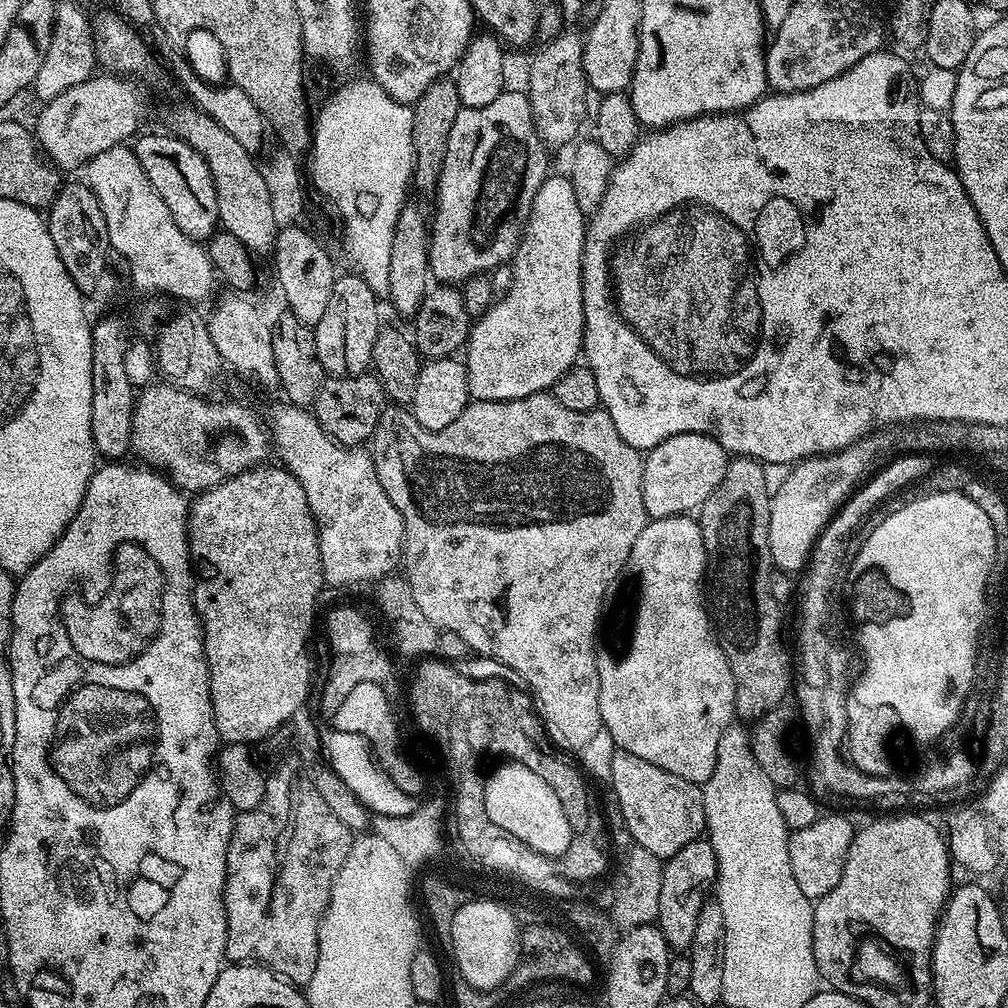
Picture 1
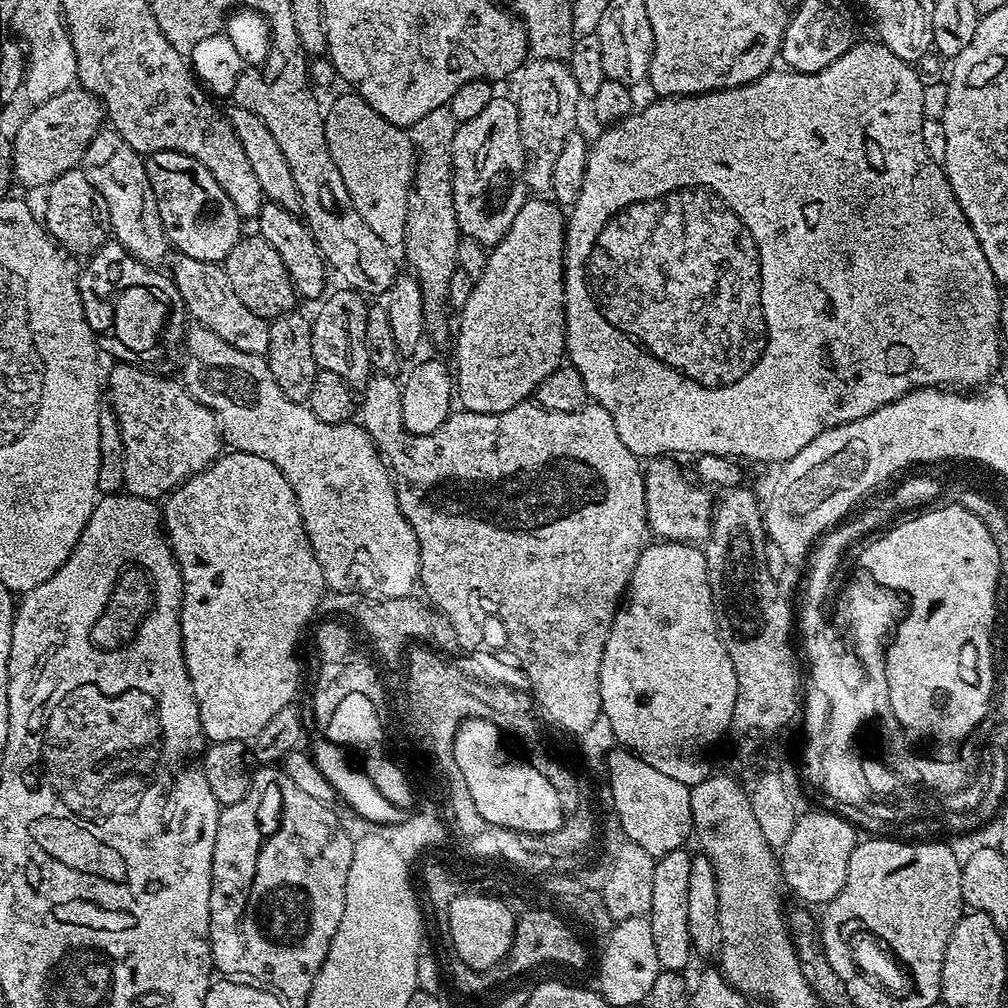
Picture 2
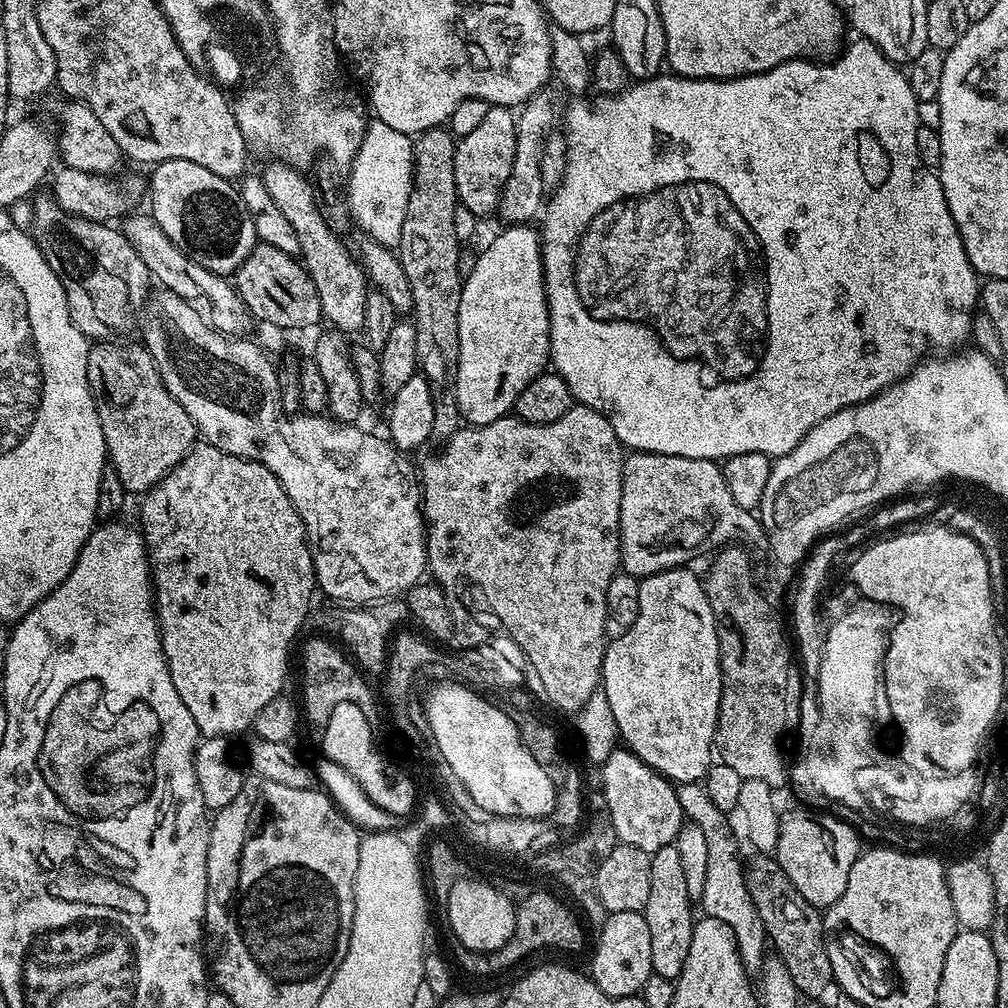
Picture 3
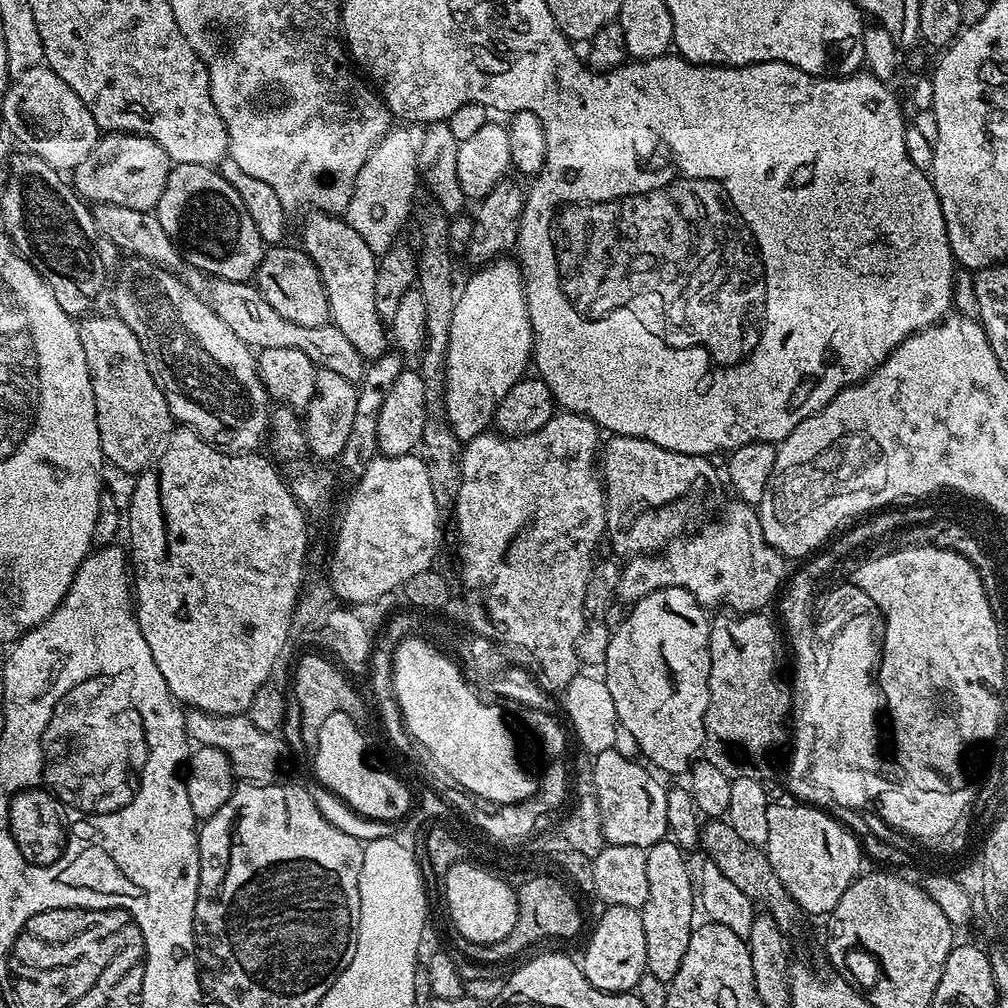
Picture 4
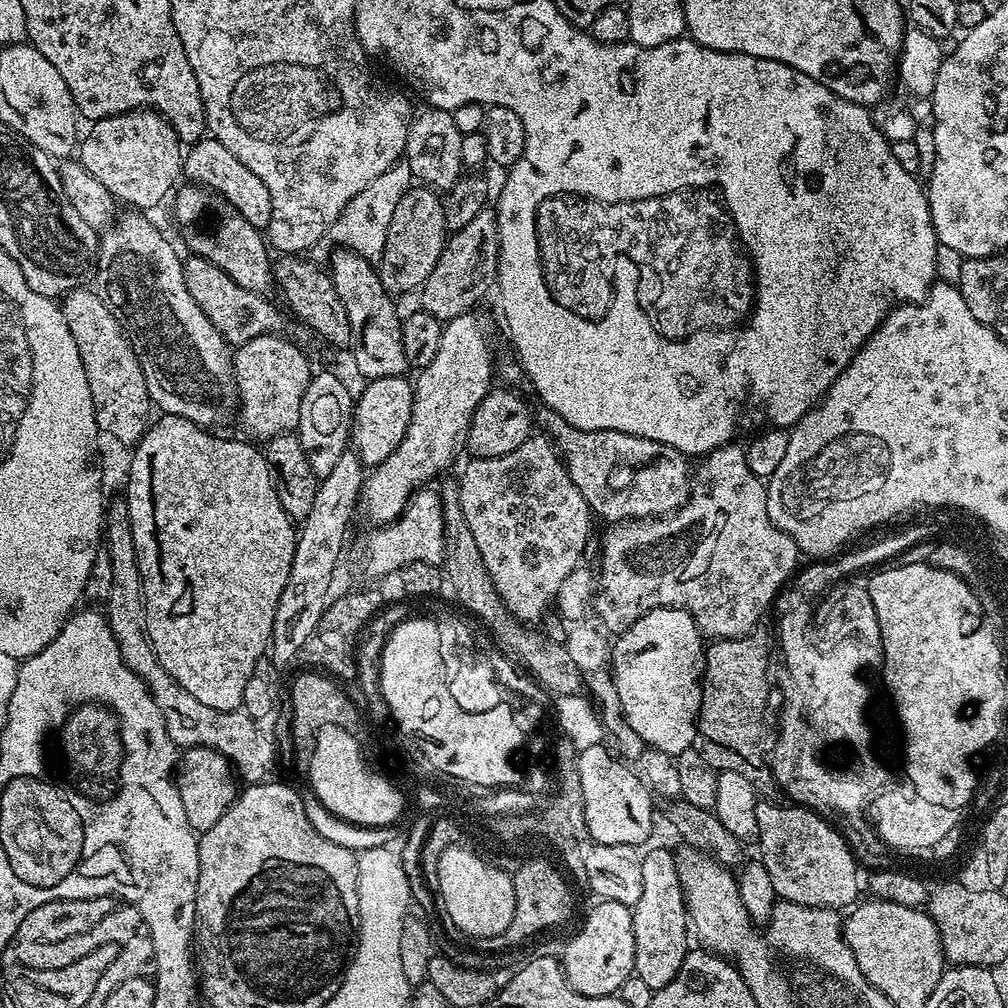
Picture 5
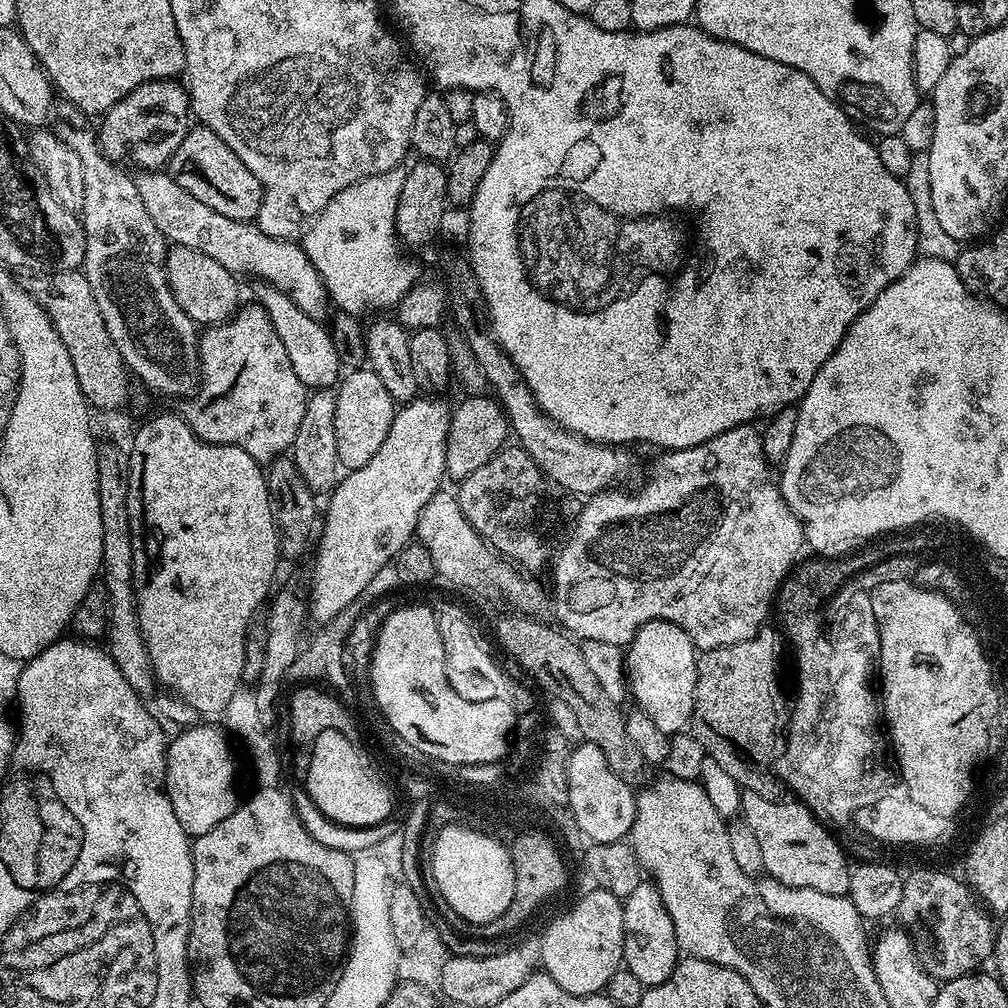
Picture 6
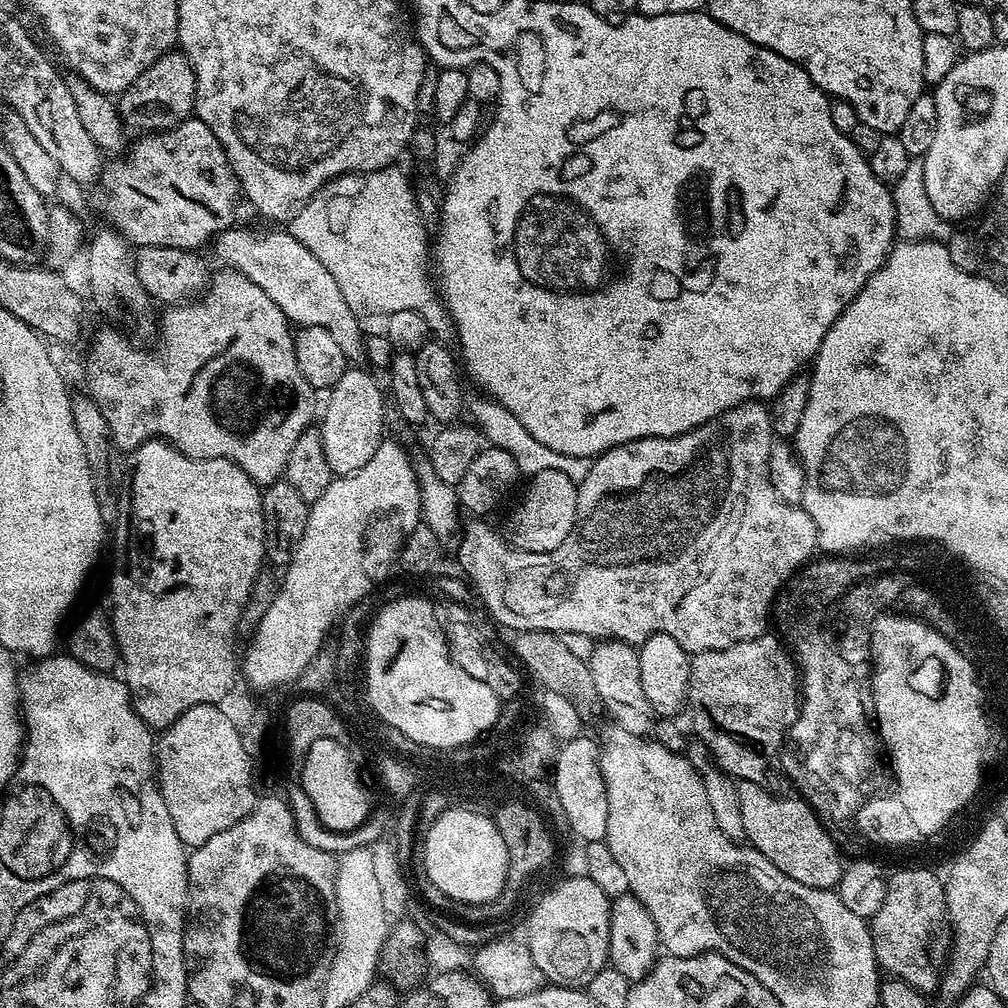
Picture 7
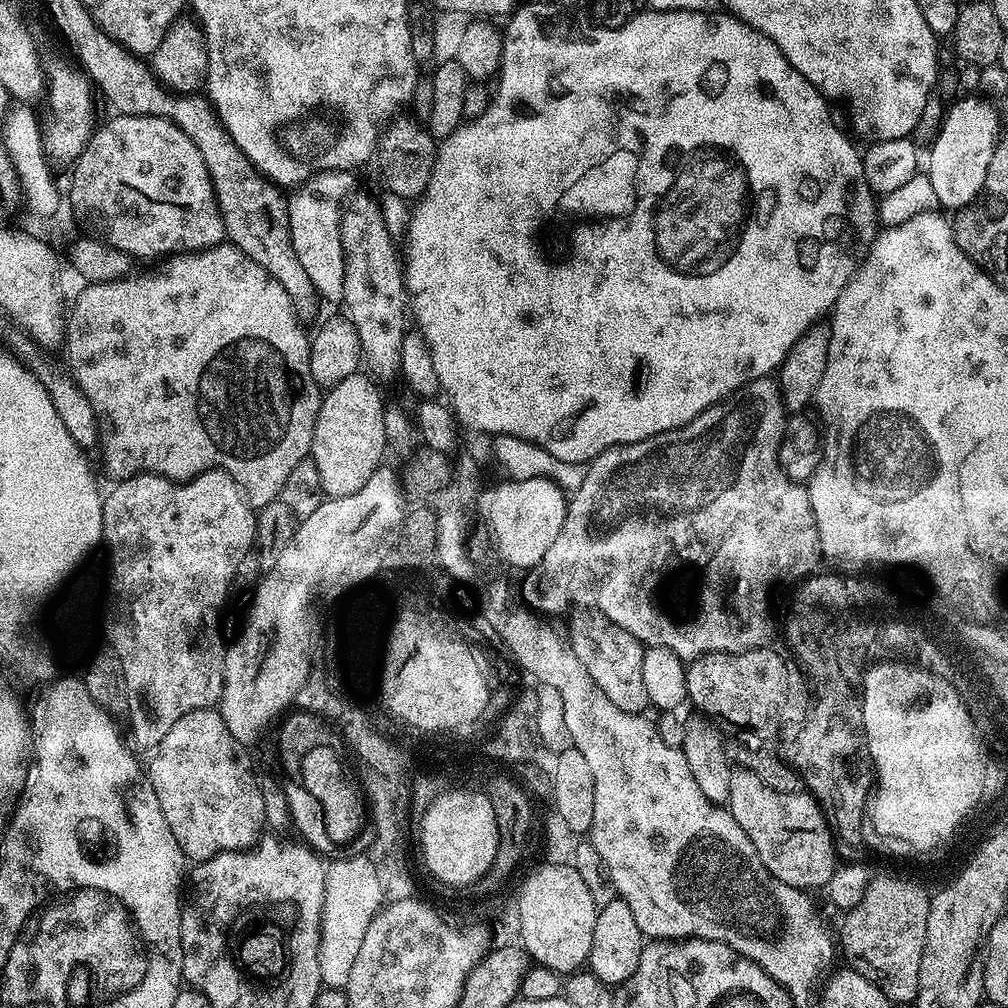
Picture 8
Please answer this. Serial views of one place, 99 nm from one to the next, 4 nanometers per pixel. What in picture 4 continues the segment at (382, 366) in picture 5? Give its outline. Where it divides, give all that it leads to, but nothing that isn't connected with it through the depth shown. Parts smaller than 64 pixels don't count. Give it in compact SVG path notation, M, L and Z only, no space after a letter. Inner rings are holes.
M309 211L304 220L304 229L300 232L299 243L304 252L318 266L322 274L322 286L326 286L326 298L330 306L330 320L346 334L354 350L371 362L382 353L389 351L390 332L386 321L380 317L374 306L374 278L376 277L377 253L366 246L358 230L350 226L347 219L336 214Z

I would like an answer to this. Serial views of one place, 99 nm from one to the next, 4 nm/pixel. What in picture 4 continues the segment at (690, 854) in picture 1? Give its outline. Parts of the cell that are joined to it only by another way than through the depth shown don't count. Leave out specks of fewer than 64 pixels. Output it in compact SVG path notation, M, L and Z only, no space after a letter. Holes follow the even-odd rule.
M671 838L659 840L646 849L646 878L650 882L650 894L646 898L640 913L642 930L646 930L646 970L654 974L654 978L662 978L666 982L678 974L678 966L682 966L682 958L686 954L686 946L690 946L692 929L692 911L698 908L698 892L694 887L694 876L688 873L688 864L684 861L685 849L676 845Z

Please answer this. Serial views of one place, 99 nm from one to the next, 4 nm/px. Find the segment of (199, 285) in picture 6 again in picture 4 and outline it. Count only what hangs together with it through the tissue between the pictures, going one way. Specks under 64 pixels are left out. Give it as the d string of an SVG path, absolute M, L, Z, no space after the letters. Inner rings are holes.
M224 277L215 279L214 298L212 305L215 313L230 327L235 335L242 342L246 342L253 350L263 350L273 348L274 350L302 350L310 362L316 364L317 369L335 368L342 378L356 382L364 375L366 361L364 356L354 350L354 346L346 339L346 334L338 330L334 323L323 324L322 326L298 326L298 322L286 322L282 314L277 314L274 306L262 298L262 294L257 291L255 285L245 281L228 280Z

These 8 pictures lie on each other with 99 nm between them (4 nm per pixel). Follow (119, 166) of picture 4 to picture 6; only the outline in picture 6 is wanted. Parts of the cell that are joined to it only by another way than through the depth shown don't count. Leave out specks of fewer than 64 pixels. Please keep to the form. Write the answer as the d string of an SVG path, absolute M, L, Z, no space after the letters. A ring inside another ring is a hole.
M175 79L151 80L138 86L126 98L118 101L110 111L103 113L98 127L100 150L113 162L123 156L133 160L140 170L160 170L171 161L182 146L190 127L190 97L187 87Z

